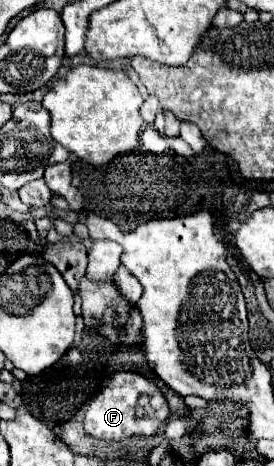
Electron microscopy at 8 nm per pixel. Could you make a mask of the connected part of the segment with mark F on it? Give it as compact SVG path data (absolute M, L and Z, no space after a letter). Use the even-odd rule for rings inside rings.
M114 372L108 380L108 384L100 390L100 394L90 402L86 416L84 416L84 430L88 434L94 434L94 438L106 440L106 442L118 442L122 438L134 436L138 434L138 418L136 418L136 406L140 396L146 394L150 400L152 410L156 410L154 414L170 414L168 402L162 396L162 392L150 382L146 380L142 374L138 372Z

